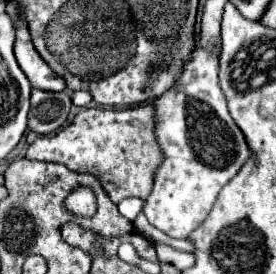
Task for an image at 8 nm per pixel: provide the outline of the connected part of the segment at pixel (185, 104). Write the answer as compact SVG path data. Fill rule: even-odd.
M196 49L192 61L186 65L182 77L176 85L156 99L156 139L164 151L164 163L156 171L154 189L144 205L146 219L170 237L186 239L194 227L198 227L212 209L218 191L242 169L242 165L252 157L244 133L234 123L226 109L226 99L218 85L218 53L210 55L204 49Z

